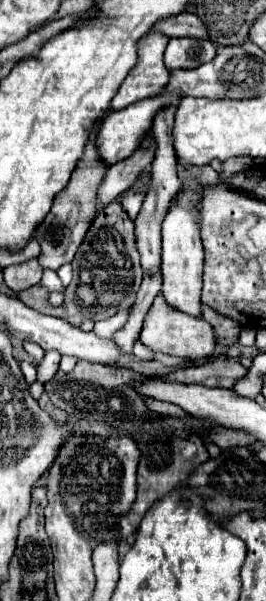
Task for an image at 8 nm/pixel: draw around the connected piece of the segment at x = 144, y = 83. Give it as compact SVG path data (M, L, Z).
M147 33L137 43L137 65L127 73L117 95L111 101L113 111L137 103L145 97L159 95L169 83L169 71L163 63L163 53L169 39L161 33Z

